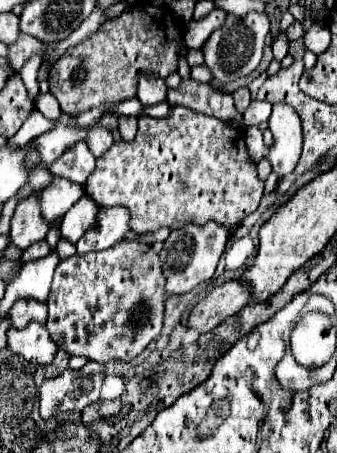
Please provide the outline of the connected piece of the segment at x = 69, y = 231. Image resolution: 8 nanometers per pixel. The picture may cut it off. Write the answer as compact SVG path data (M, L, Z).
M83 195L65 215L61 221L61 235L63 239L77 243L79 237L83 237L83 231L93 227L95 219L97 219L99 207L93 199L89 199L87 195Z

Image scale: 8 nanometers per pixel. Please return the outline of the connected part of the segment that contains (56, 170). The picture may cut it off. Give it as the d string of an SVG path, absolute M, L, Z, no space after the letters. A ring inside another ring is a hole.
M77 141L71 149L67 149L57 161L53 161L49 165L49 171L55 177L63 177L67 181L83 185L87 181L87 177L93 173L95 161L97 159L87 149L87 145L83 141Z

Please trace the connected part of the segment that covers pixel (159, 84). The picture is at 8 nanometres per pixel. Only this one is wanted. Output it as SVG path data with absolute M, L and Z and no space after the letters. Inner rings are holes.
M151 73L139 75L137 99L143 105L157 105L157 103L165 101L165 95L167 95L167 85L159 75L151 75Z

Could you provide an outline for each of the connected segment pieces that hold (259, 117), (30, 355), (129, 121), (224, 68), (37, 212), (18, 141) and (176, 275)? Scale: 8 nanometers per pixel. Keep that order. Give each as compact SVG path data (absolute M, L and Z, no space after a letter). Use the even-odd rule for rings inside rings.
M253 101L247 111L243 113L243 121L247 123L247 127L253 127L253 125L259 125L263 121L267 121L271 115L271 105L269 103L263 103L263 101Z
M31 321L25 329L9 329L9 343L7 347L15 353L25 357L27 361L33 363L51 363L55 353L57 353L57 345L53 343L53 339L49 337L49 331L45 325Z
M122 116L120 118L118 130L124 140L132 141L135 138L137 121L137 118L133 116Z
M251 11L243 17L227 13L225 23L217 31L213 31L211 37L203 43L201 51L205 57L205 65L211 69L213 77L221 83L229 83L229 81L247 77L251 71L257 69L257 65L261 61L267 33L269 33L269 19L265 13Z
M37 193L21 199L11 217L9 239L17 249L27 249L37 241L43 241L49 231L49 223L41 215L41 201Z
M35 107L20 130L8 140L6 146L18 148L26 145L31 139L53 128L55 121L46 119Z
M209 221L207 225L189 225L171 231L171 235L163 243L163 251L159 253L163 275L165 275L165 291L169 295L181 295L181 293L189 293L199 283L209 281L217 269L219 257L225 251L227 239L229 239L229 231L213 221Z

